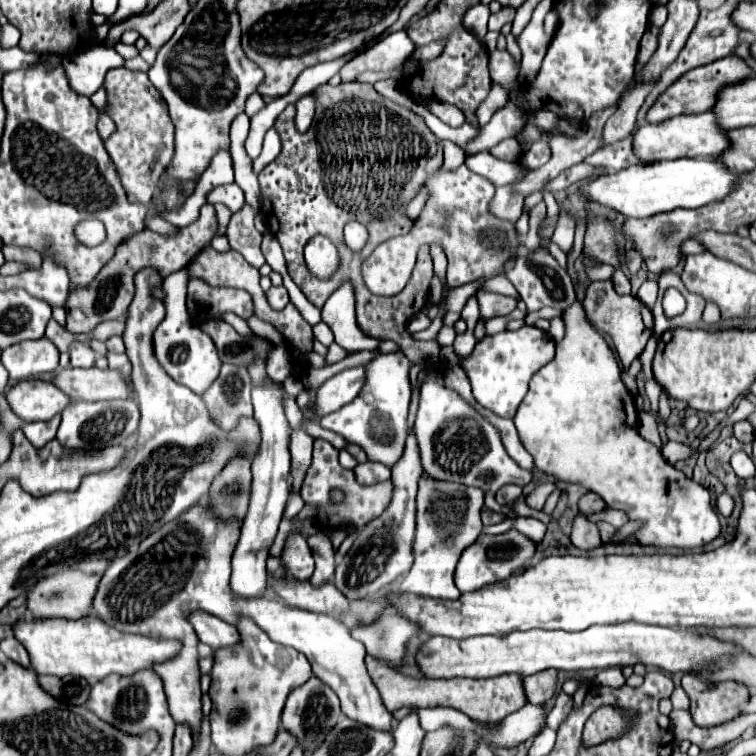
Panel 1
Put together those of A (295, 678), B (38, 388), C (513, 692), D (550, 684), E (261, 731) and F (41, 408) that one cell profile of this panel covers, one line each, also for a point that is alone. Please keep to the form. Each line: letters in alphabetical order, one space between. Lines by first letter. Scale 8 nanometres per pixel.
A E
B F
C
D

